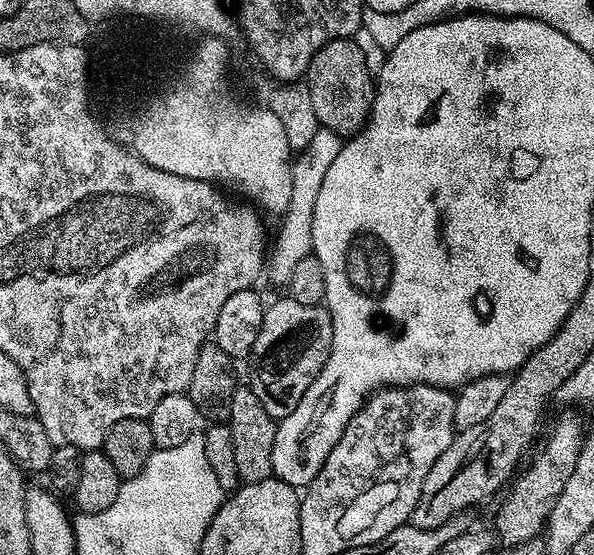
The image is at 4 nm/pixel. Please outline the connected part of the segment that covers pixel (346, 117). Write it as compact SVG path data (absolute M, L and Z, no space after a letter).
M352 38L347 40L332 40L310 62L306 73L306 85L310 94L310 102L314 114L317 116L319 127L334 131L341 138L351 138L368 123L368 113L372 110L374 95L374 76Z

